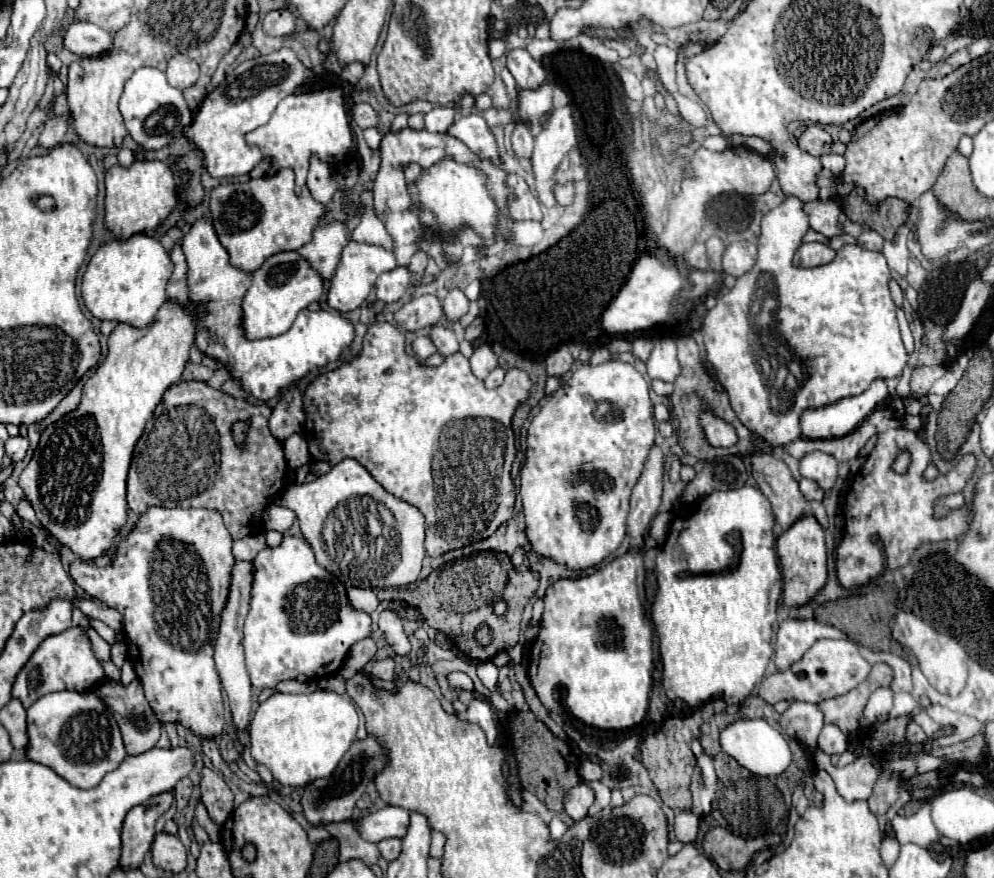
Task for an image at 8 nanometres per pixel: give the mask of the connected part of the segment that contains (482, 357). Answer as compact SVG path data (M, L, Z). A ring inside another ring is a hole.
M479 345L471 355L473 375L477 375L479 379L485 379L489 375L489 371L493 371L495 367L497 367L497 357L491 351L491 347L489 345Z

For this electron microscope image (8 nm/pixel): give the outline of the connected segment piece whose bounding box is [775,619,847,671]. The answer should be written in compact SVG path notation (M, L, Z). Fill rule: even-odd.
M785 619L781 625L779 625L779 631L777 631L777 643L775 643L775 667L779 671L785 671L789 669L797 659L801 659L801 655L817 641L817 639L843 639L847 635L843 635L841 631L837 631L835 627L831 625L825 625L825 623L819 623L815 619L811 621L797 621L797 619Z

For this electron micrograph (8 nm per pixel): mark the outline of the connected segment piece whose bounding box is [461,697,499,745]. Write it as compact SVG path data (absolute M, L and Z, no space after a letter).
M471 699L469 703L469 709L461 715L465 721L469 723L475 723L479 725L485 735L487 735L487 741L491 745L495 745L495 739L498 739L499 736L499 725L497 723L497 717L495 717L495 711L493 707L485 701L485 699Z

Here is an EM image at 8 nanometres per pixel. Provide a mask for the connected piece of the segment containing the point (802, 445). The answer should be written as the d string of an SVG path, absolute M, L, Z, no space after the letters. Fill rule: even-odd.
M887 409L875 411L869 419L863 421L863 425L859 429L855 429L853 433L849 433L845 437L819 439L819 441L799 437L793 443L785 445L783 451L797 457L797 459L803 459L807 453L813 453L813 451L825 451L825 453L833 455L837 461L845 461L845 459L855 457L871 435L879 435L879 441L877 441L875 449L869 453L861 471L853 479L853 485L851 485L853 495L847 497L847 505L845 505L847 507L845 509L845 513L847 513L845 515L845 521L847 521L845 529L849 529L849 531L875 531L875 535L881 537L883 547L885 547L887 569L897 569L909 561L909 557L913 555L913 551L919 543L939 541L939 539L957 539L967 531L967 525L971 521L971 513L957 509L945 519L935 519L933 501L941 495L959 493L963 489L963 485L967 483L967 479L975 471L975 457L965 455L961 459L961 463L953 471L949 471L945 477L937 477L935 481L927 483L923 479L923 471L927 469L929 459L931 459L929 447L917 437L917 433L901 429L901 421L893 419ZM901 449L907 449L911 453L911 459L913 459L909 465L909 471L905 475L897 475L891 469L891 463Z

